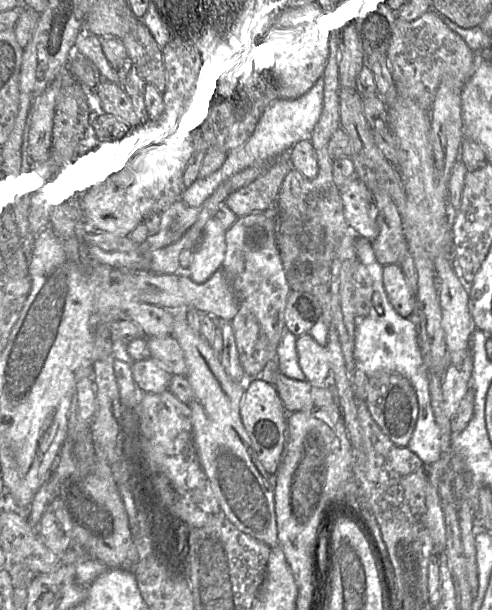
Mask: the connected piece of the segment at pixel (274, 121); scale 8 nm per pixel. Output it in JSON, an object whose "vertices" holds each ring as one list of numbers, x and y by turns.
{"vertices":[[324,69,312,87,297,98,278,98,272,101,262,112,254,131,247,141,238,148,229,150,222,166,214,173,191,183,182,193,182,199,189,205,200,207,229,178,240,171,263,165,267,160,289,152,298,141,310,139,313,127,317,123,322,108,324,94]]}

